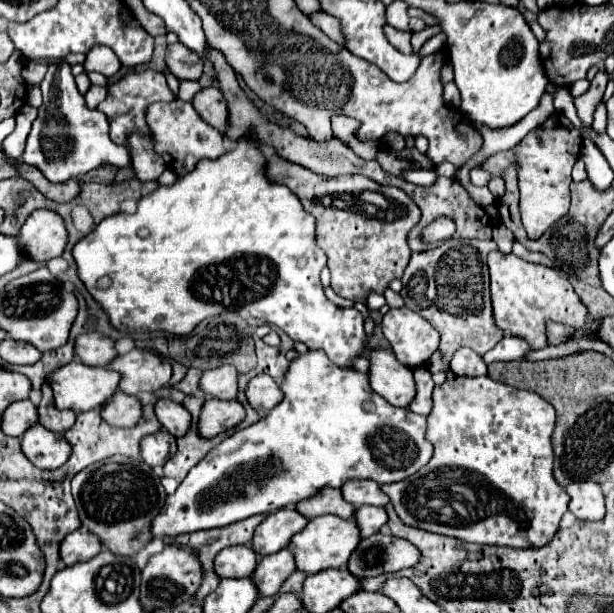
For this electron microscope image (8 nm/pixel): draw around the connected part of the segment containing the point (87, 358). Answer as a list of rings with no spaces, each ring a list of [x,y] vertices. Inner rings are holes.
[[[92,331],[92,333],[84,333],[76,339],[76,353],[80,355],[80,361],[84,365],[106,367],[118,355],[114,345],[116,345],[114,339],[102,335],[98,331]]]

